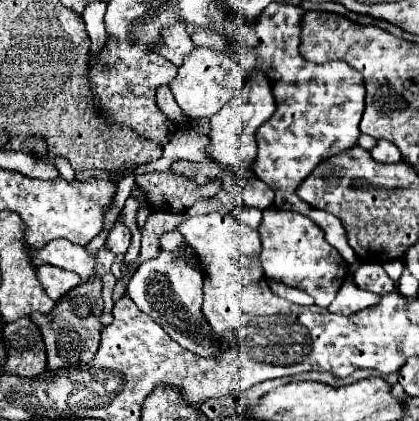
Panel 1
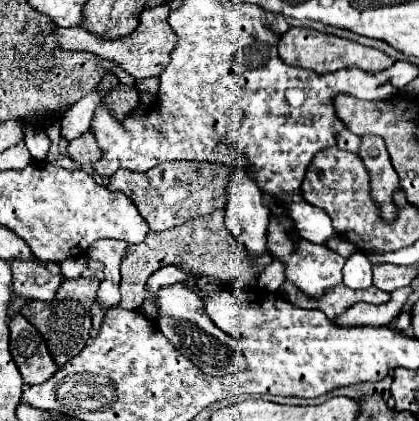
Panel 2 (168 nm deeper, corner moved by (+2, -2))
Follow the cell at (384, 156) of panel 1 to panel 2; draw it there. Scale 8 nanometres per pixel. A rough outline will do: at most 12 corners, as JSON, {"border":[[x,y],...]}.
{"border":[[363,134],[357,156],[371,178],[379,218],[397,216],[393,202],[399,176],[385,142]]}

